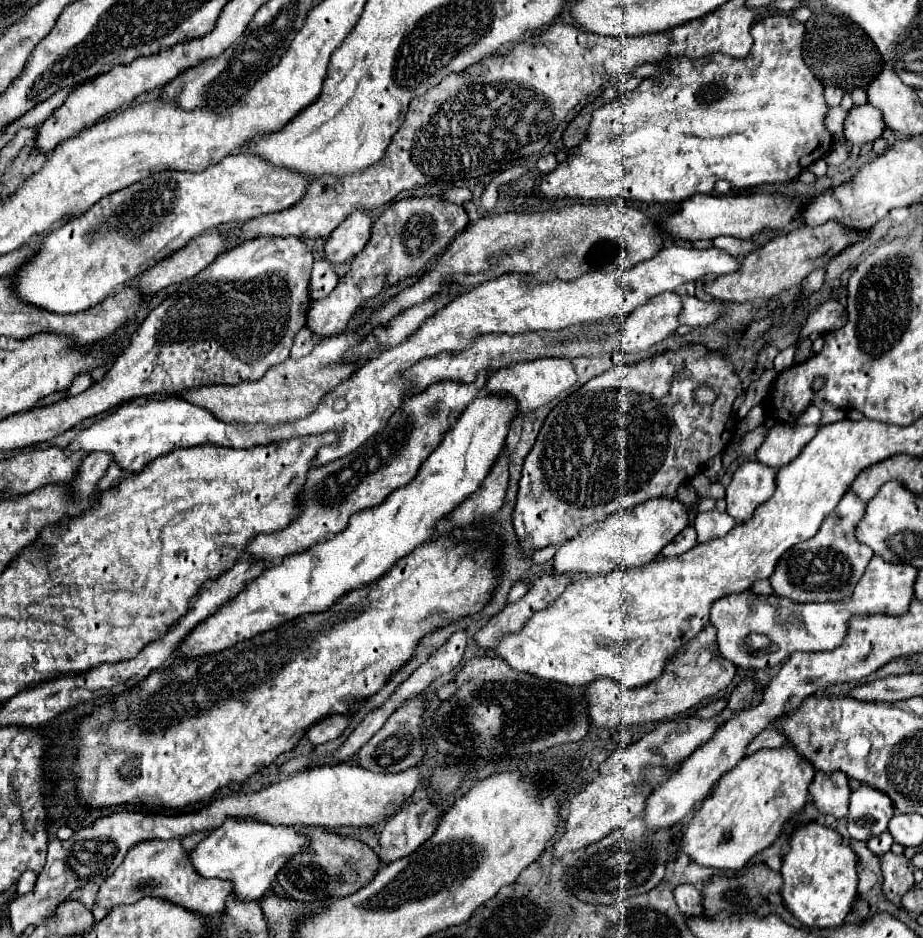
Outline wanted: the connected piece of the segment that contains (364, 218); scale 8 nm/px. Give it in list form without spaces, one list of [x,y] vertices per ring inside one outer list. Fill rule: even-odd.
[[[363,211],[351,213],[327,239],[325,259],[329,263],[343,263],[359,255],[371,239],[371,217]]]

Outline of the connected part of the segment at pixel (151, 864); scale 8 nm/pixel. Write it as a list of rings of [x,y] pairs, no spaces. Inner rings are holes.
[[[149,839],[133,845],[123,863],[117,867],[117,871],[107,877],[99,885],[99,893],[95,897],[95,905],[113,909],[117,905],[129,905],[135,903],[141,897],[159,897],[165,901],[171,901],[175,905],[187,907],[191,911],[203,911],[203,915],[223,913],[227,897],[235,893],[231,887],[233,883],[225,879],[205,879],[201,877],[193,867],[189,853],[183,849],[181,839]]]

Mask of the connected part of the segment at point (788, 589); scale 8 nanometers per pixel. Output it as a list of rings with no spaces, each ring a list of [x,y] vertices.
[[[845,493],[835,511],[823,521],[815,537],[787,549],[781,555],[773,575],[769,577],[773,595],[801,603],[847,599],[873,557],[871,549],[855,539],[855,523],[863,517],[863,511],[865,503],[855,499],[851,493]]]

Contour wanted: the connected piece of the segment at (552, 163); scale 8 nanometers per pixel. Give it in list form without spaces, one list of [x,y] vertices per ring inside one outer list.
[[[543,155],[543,157],[537,159],[537,169],[541,173],[551,173],[557,165],[559,165],[559,161],[557,161],[555,155]]]

